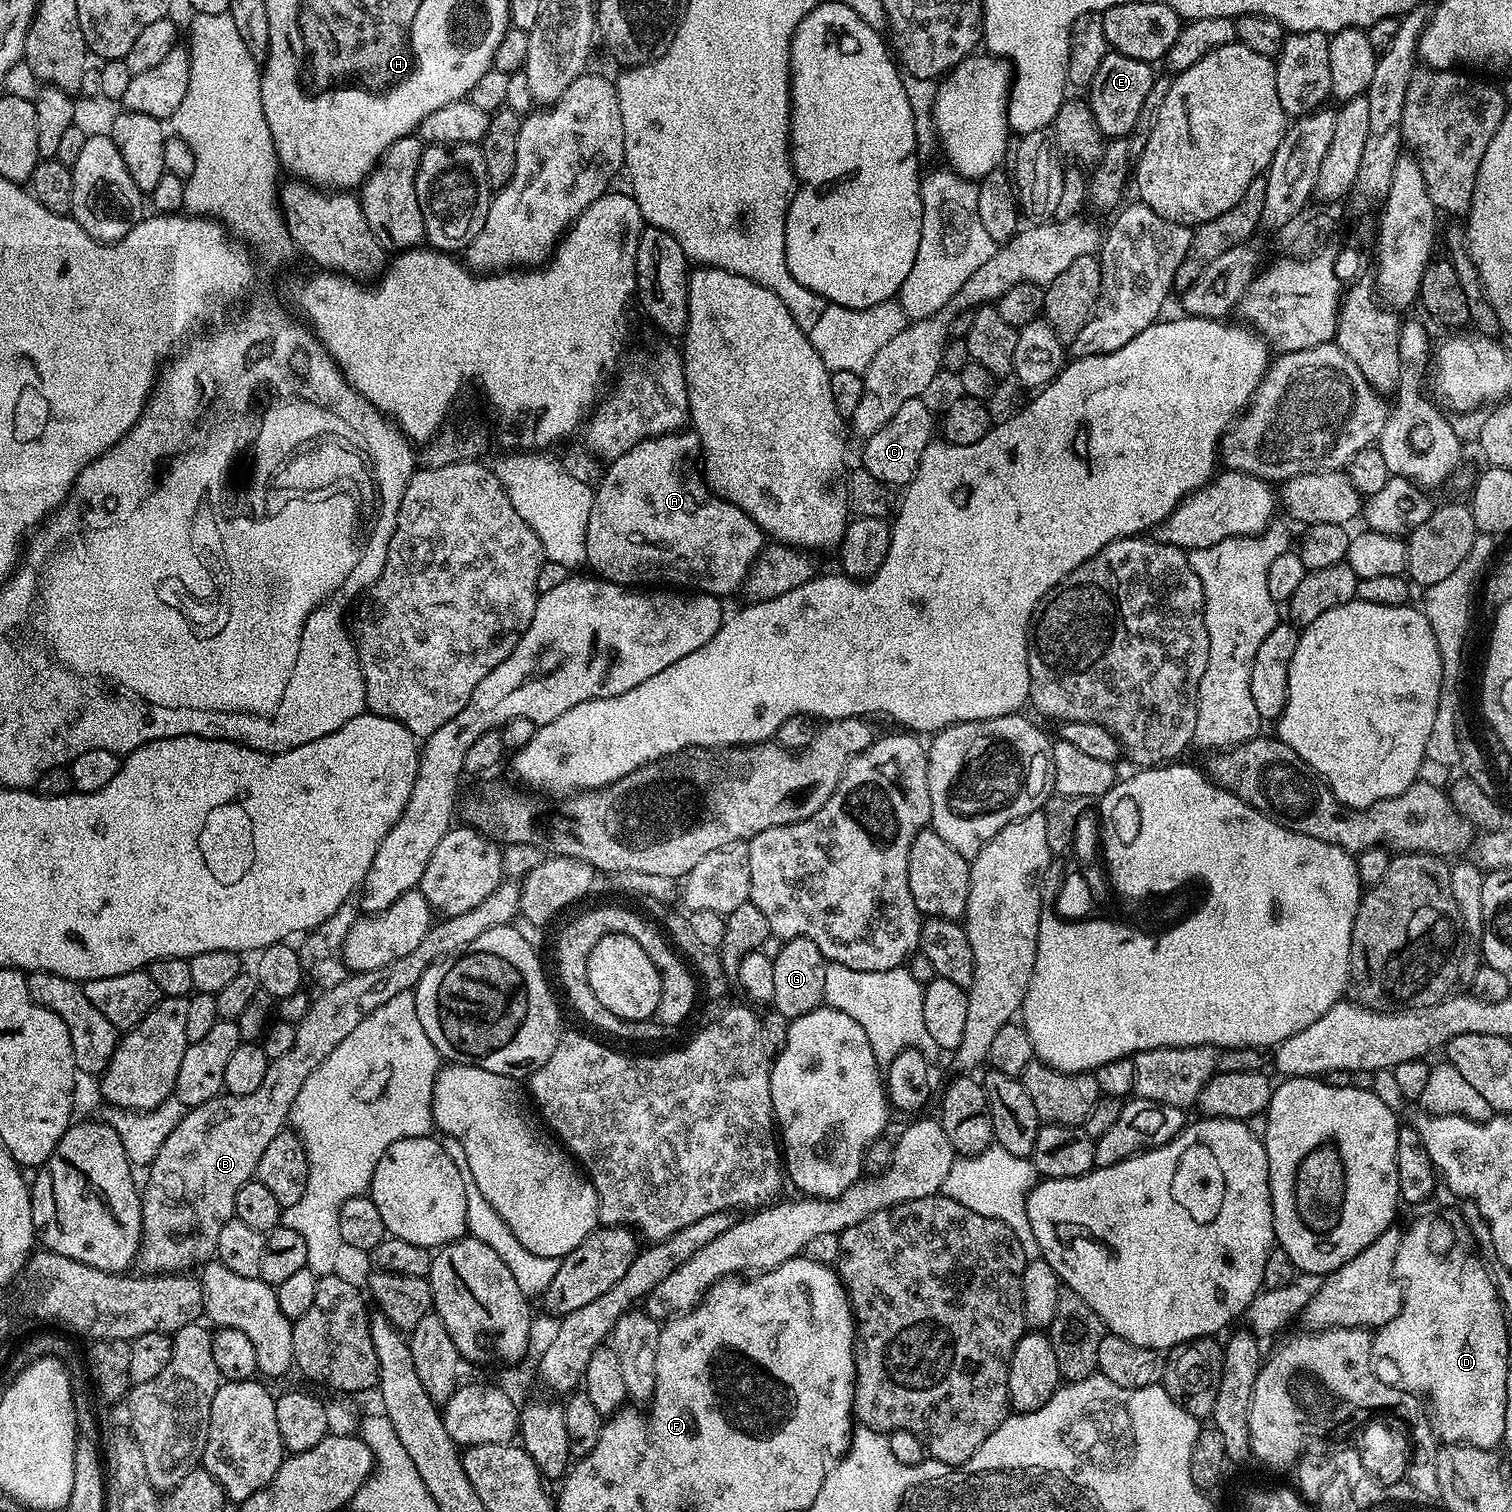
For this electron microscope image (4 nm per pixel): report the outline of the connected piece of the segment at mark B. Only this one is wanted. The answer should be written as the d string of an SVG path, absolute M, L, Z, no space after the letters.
M501 882L496 887L494 894L474 910L466 910L457 916L449 916L435 923L431 930L422 938L406 958L394 958L394 962L386 962L386 966L378 966L378 970L369 972L352 972L344 981L338 983L333 989L323 989L320 997L313 999L308 1005L306 1018L295 1025L296 1041L286 1054L281 1057L274 1057L268 1061L266 1078L262 1078L262 1086L254 1090L254 1094L242 1094L241 1096L230 1096L221 1094L215 1096L210 1102L206 1102L197 1108L189 1108L184 1117L171 1130L170 1136L162 1142L157 1156L151 1164L147 1165L148 1181L143 1181L140 1194L140 1205L142 1206L142 1234L140 1235L140 1251L138 1253L138 1264L141 1264L143 1271L148 1274L180 1274L191 1266L195 1260L208 1262L216 1255L218 1246L218 1234L226 1222L235 1217L234 1198L238 1190L248 1180L253 1179L256 1174L256 1167L262 1158L262 1150L274 1142L278 1133L285 1131L290 1120L290 1113L294 1106L294 1098L298 1098L298 1090L306 1086L306 1078L318 1070L326 1058L358 1026L369 1016L378 1010L378 1006L386 1006L390 998L398 998L398 994L412 992L417 982L426 974L426 970L439 960L445 960L448 956L456 956L474 942L486 930L494 930L494 926L512 924L521 915L520 911L520 889L521 885L516 882Z

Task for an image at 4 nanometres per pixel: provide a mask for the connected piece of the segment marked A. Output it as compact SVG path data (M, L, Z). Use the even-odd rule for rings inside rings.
M691 430L679 432L667 432L664 436L655 436L649 440L638 442L626 454L622 454L616 460L607 465L604 477L600 485L595 485L592 493L592 509L590 510L590 522L586 522L586 564L599 579L625 586L652 586L657 580L660 586L683 586L688 590L709 592L711 596L727 598L731 592L736 592L745 587L748 579L748 569L757 560L766 547L766 534L753 522L736 504L731 504L715 494L710 494L710 489L702 475L702 453L700 439Z

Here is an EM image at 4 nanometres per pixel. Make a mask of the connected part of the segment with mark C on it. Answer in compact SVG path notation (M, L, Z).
M917 398L910 402L902 402L902 407L895 412L894 418L890 418L890 422L882 426L882 430L863 441L863 471L874 474L874 478L889 486L907 486L911 482L926 446L934 438L932 412L928 409L926 401L927 399Z

